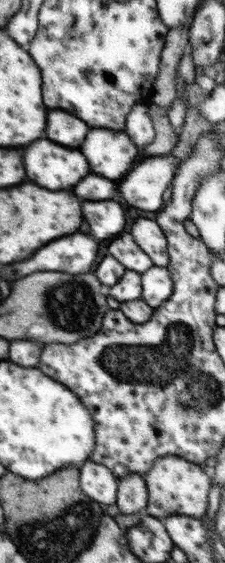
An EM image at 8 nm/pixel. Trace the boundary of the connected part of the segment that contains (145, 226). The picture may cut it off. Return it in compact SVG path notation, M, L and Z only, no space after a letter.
M140 218L130 228L136 244L152 259L153 266L168 267L167 238L155 219Z

